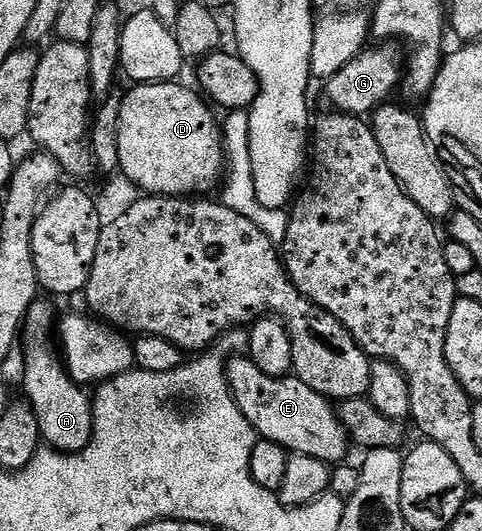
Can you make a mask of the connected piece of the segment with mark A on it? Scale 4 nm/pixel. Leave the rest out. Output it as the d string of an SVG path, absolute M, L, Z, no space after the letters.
M38 300L33 303L25 316L23 325L23 344L25 340L25 372L23 374L23 390L24 397L32 406L32 412L38 419L40 434L42 441L58 452L81 452L90 442L93 433L93 405L90 395L77 385L69 376L64 366L64 361L60 358L54 348L51 346L51 330L55 328L55 320L53 324L53 312L44 303Z

